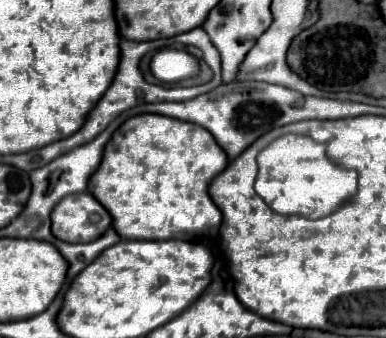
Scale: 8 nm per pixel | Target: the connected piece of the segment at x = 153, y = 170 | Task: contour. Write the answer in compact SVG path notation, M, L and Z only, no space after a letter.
M139 114L119 126L105 146L99 170L91 176L89 192L113 214L113 228L121 238L139 240L195 240L215 238L221 226L221 210L209 198L209 182L227 166L225 150L215 142L209 130L159 114Z

